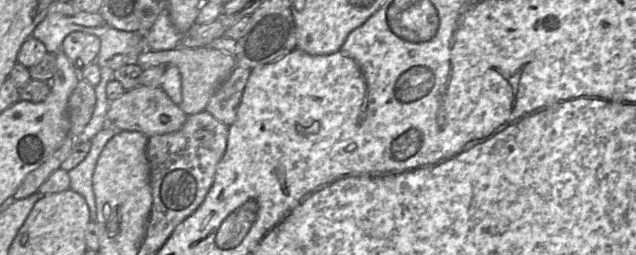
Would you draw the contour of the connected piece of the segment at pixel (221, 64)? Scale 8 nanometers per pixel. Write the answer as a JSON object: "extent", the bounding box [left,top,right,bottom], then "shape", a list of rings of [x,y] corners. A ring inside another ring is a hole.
{"extent":[137,46,236,116],"shape":[[[178,46],[171,50],[149,50],[141,53],[137,59],[137,65],[143,71],[154,66],[177,66],[181,75],[182,92],[182,101],[179,106],[187,116],[190,116],[205,110],[213,94],[235,68],[236,57],[235,55],[210,47],[185,48]]]}

